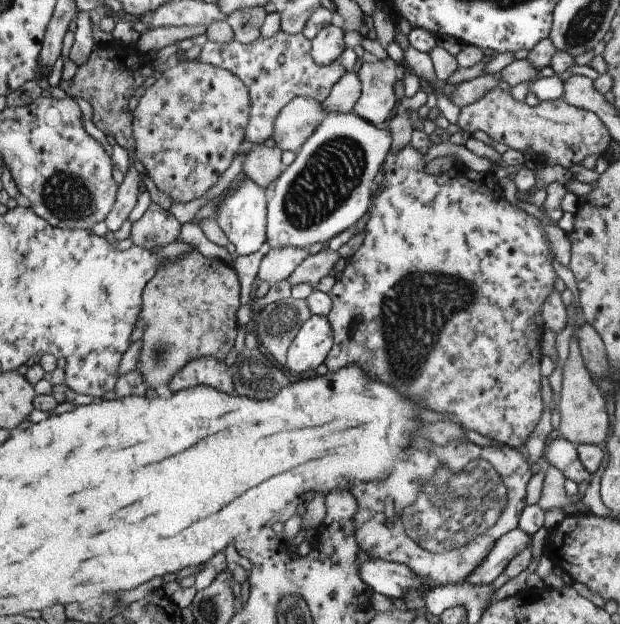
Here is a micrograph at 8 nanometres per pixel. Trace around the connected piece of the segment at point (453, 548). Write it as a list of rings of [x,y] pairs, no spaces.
[[[449,440],[445,442],[443,446],[431,446],[431,450],[421,450],[419,458],[415,464],[409,464],[409,462],[399,462],[389,474],[385,480],[379,480],[379,482],[351,482],[351,488],[349,488],[349,494],[355,498],[355,504],[357,504],[357,510],[355,514],[351,516],[353,520],[353,528],[355,528],[355,542],[357,542],[357,548],[361,548],[371,560],[381,560],[381,562],[391,562],[391,564],[399,564],[399,566],[405,566],[407,570],[411,570],[411,574],[415,574],[415,578],[423,580],[423,586],[433,586],[433,584],[463,584],[463,580],[483,562],[483,558],[489,554],[489,550],[493,548],[493,544],[497,542],[497,538],[505,536],[507,532],[515,530],[517,528],[517,522],[519,522],[519,514],[523,512],[523,508],[527,506],[525,504],[525,488],[531,480],[531,464],[529,460],[525,458],[525,454],[517,448],[509,448],[509,446],[475,446],[467,440]]]

